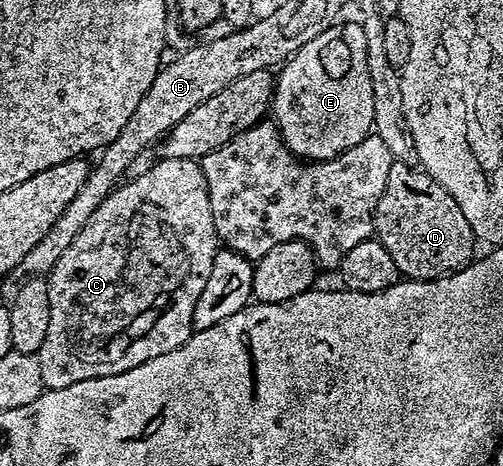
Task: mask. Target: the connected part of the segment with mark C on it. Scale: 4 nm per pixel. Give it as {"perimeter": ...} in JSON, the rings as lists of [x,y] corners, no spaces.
{"perimeter":[[[161,157],[154,160],[151,171],[147,171],[147,175],[129,177],[124,183],[118,184],[112,193],[106,195],[103,203],[95,207],[95,215],[87,219],[87,227],[83,227],[83,231],[75,235],[75,243],[71,243],[71,247],[63,251],[59,263],[55,263],[55,267],[48,274],[51,323],[47,323],[47,335],[43,339],[43,347],[36,353],[43,371],[45,388],[62,389],[71,387],[71,383],[83,383],[83,379],[95,379],[122,373],[131,367],[139,367],[139,363],[147,363],[147,359],[167,355],[167,351],[175,351],[180,345],[185,345],[189,336],[195,332],[193,328],[195,303],[199,303],[199,294],[203,292],[203,286],[207,284],[207,278],[211,275],[211,263],[215,263],[218,248],[219,242],[211,215],[207,179],[196,160]]]}

